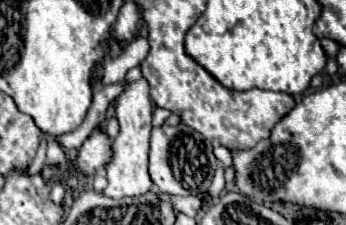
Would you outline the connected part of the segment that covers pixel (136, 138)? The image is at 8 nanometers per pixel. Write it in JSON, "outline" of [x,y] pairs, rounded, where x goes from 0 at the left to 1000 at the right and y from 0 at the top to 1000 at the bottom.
{"outline":[[[384,298],[361,333],[361,404],[344,422],[332,458],[332,511],[344,538],[344,600],[327,618],[321,644],[321,716],[309,724],[309,804],[315,822],[303,831],[303,867],[327,884],[350,876],[384,876],[384,867],[413,867],[436,849],[442,813],[425,769],[425,680],[431,680],[431,609],[436,609],[436,511],[442,511],[442,467],[431,431],[431,369],[408,324],[408,298]]]}

